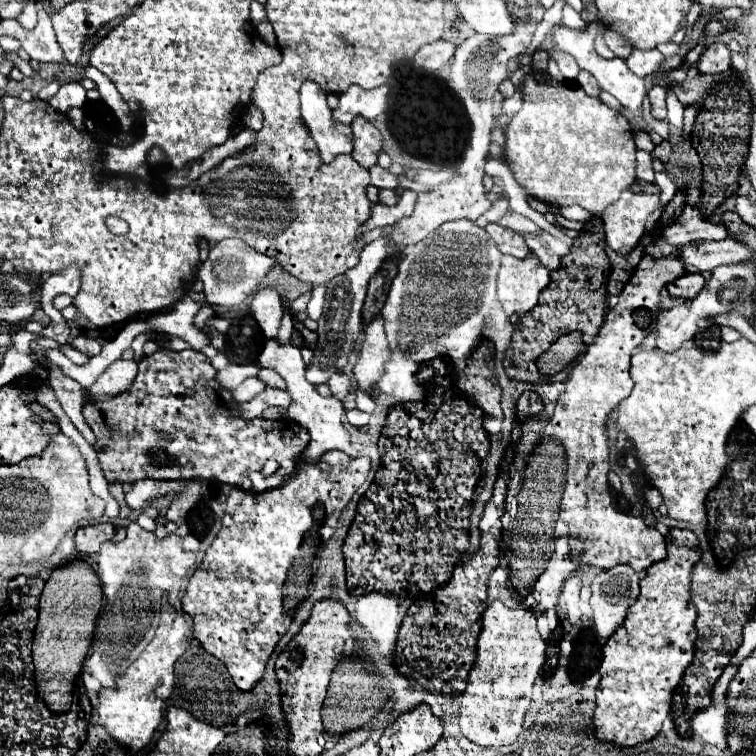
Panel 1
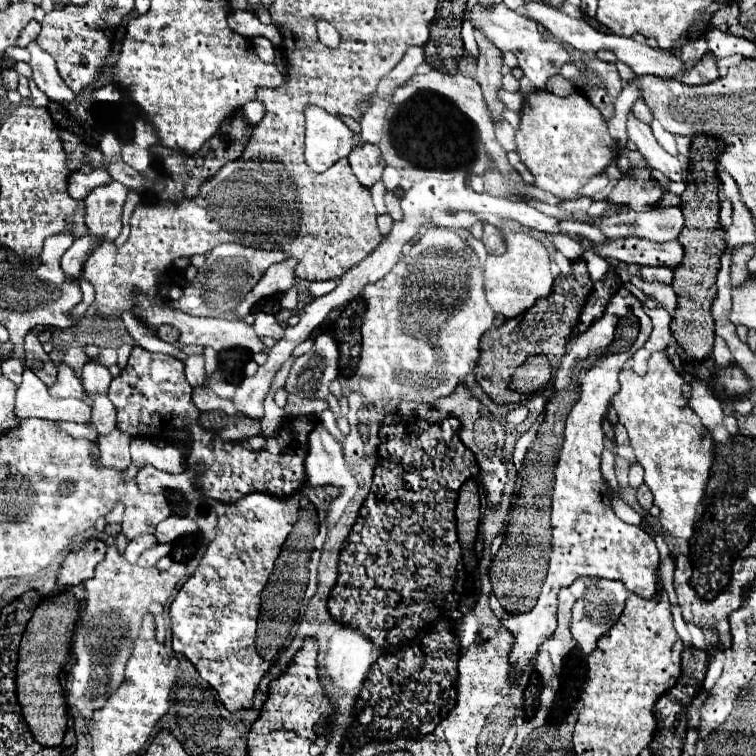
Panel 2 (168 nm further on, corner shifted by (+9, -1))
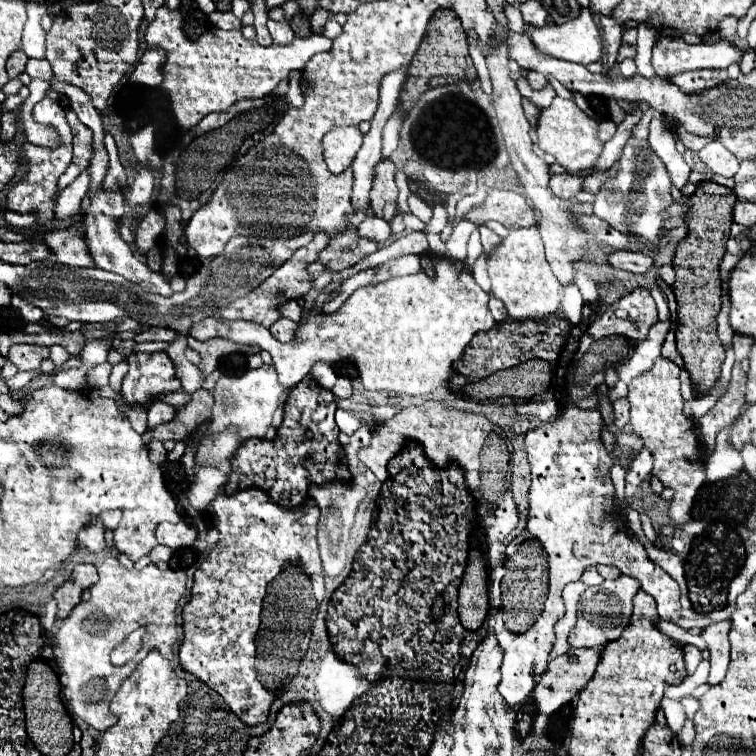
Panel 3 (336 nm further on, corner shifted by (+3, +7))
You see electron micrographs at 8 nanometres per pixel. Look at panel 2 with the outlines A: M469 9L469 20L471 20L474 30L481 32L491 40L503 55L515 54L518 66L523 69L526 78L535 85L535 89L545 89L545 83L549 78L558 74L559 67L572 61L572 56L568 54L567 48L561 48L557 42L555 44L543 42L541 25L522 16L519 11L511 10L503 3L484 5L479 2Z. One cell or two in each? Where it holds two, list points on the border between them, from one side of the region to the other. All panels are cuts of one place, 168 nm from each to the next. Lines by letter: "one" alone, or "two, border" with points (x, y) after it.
A: one

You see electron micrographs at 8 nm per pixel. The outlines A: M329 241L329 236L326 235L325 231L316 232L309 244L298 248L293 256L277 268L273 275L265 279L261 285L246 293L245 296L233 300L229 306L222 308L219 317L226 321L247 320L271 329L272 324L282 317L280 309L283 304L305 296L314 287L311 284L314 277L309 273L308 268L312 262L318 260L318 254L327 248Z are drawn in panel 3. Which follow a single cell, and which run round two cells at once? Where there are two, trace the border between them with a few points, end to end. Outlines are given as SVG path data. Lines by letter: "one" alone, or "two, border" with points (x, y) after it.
A: one

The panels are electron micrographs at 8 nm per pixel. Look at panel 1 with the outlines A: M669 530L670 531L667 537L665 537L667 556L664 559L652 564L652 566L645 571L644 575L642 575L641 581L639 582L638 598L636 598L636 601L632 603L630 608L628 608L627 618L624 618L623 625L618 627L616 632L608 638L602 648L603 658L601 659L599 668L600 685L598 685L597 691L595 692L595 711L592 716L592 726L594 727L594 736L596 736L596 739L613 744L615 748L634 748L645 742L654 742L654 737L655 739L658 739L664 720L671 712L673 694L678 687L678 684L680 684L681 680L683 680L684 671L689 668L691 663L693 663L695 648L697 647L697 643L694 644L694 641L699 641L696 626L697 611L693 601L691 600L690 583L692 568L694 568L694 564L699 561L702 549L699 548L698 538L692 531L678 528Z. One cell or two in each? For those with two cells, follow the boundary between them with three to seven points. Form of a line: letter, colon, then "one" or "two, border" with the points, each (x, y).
A: one

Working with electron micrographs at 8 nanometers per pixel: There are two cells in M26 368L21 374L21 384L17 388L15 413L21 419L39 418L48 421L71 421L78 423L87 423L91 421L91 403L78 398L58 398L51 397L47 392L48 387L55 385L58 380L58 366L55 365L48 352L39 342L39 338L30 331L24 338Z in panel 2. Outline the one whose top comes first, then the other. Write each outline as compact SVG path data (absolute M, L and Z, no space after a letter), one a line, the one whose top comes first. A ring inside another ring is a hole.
M30 331L24 338L26 363L28 368L34 372L48 387L55 385L58 380L58 366L55 365L48 352L39 342L39 338Z
M27 366L21 375L22 382L17 388L15 408L15 413L17 413L19 418L39 418L48 421L71 421L78 423L87 423L91 421L92 405L90 402L85 402L73 397L64 399L51 397L51 395L47 392L48 386L41 381L41 379L37 377L33 371L31 371L31 368L28 368Z

